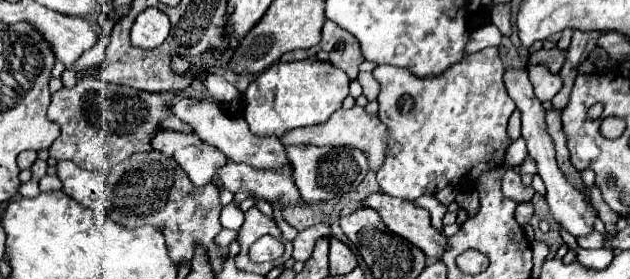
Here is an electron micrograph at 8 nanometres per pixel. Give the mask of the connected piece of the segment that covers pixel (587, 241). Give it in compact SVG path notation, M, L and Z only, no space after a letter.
M592 231L587 236L578 237L577 243L583 249L601 248L603 247L603 236L597 231Z

